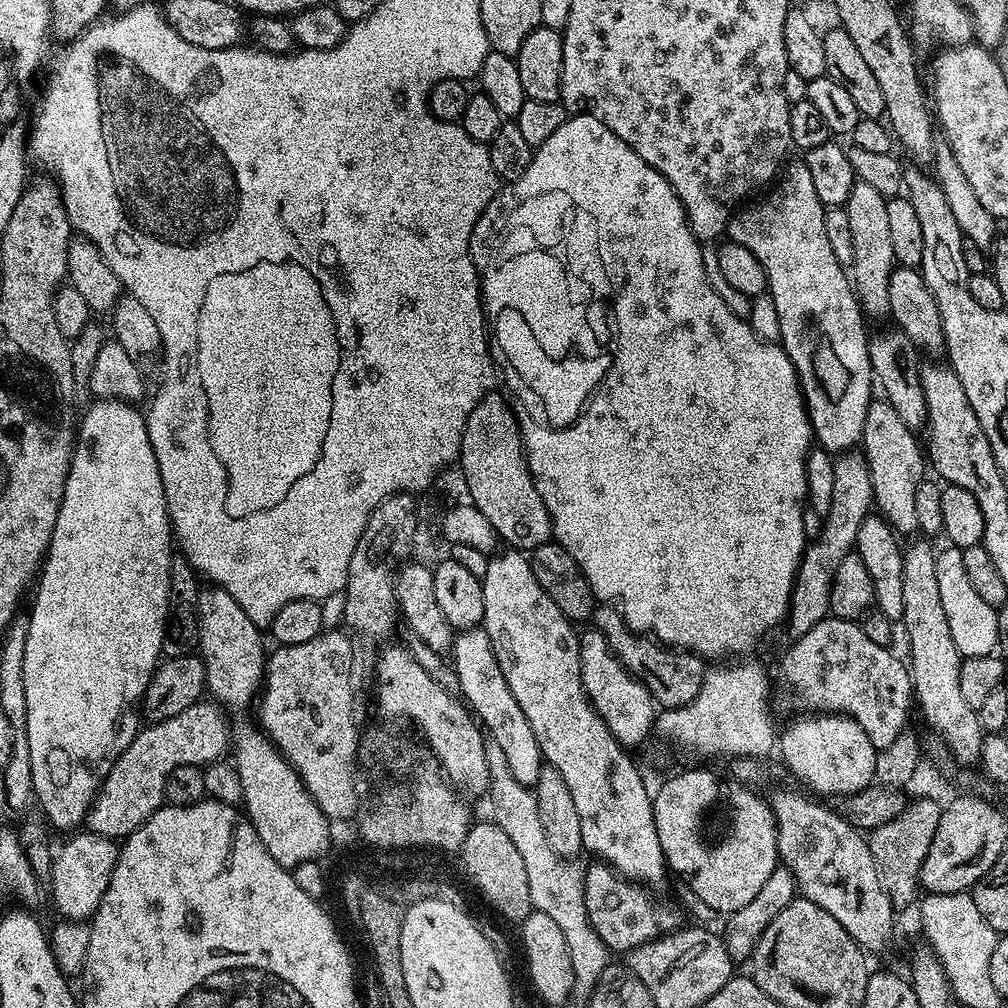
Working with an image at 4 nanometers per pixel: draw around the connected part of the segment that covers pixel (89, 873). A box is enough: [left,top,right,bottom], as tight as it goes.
[52,830,120,921]

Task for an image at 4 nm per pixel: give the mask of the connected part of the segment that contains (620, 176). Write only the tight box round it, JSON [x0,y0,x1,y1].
[470,114,814,662]

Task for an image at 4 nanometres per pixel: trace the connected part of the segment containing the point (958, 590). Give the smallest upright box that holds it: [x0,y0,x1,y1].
[936,546,998,657]

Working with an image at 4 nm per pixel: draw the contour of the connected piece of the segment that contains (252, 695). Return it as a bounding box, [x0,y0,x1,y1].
[198,586,266,709]

